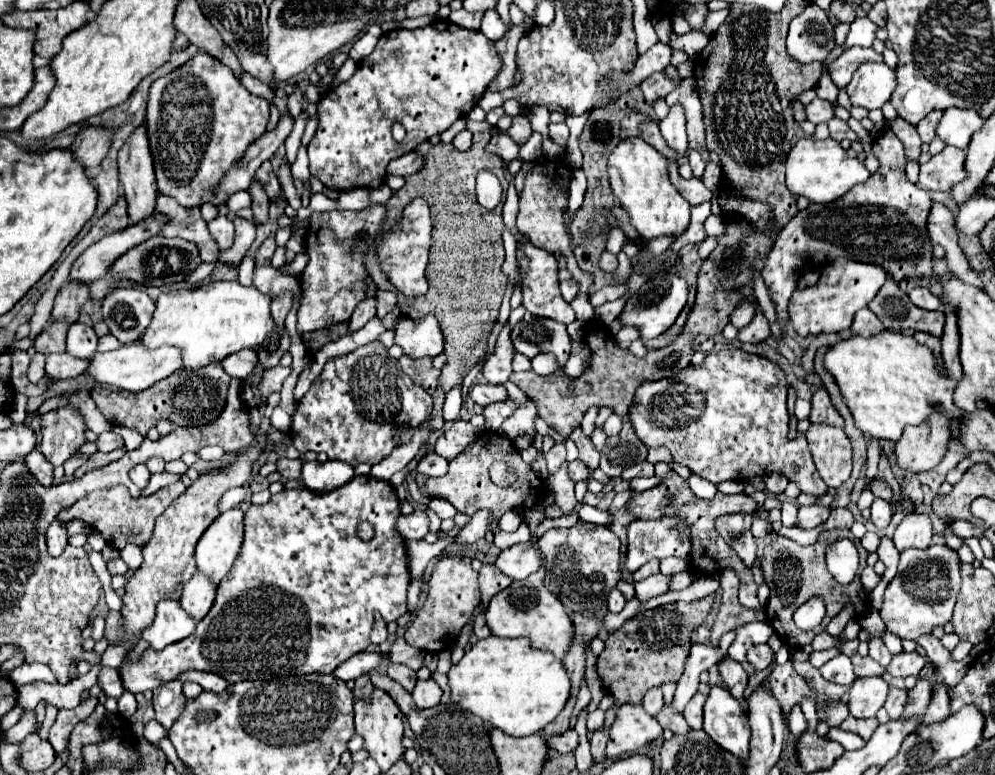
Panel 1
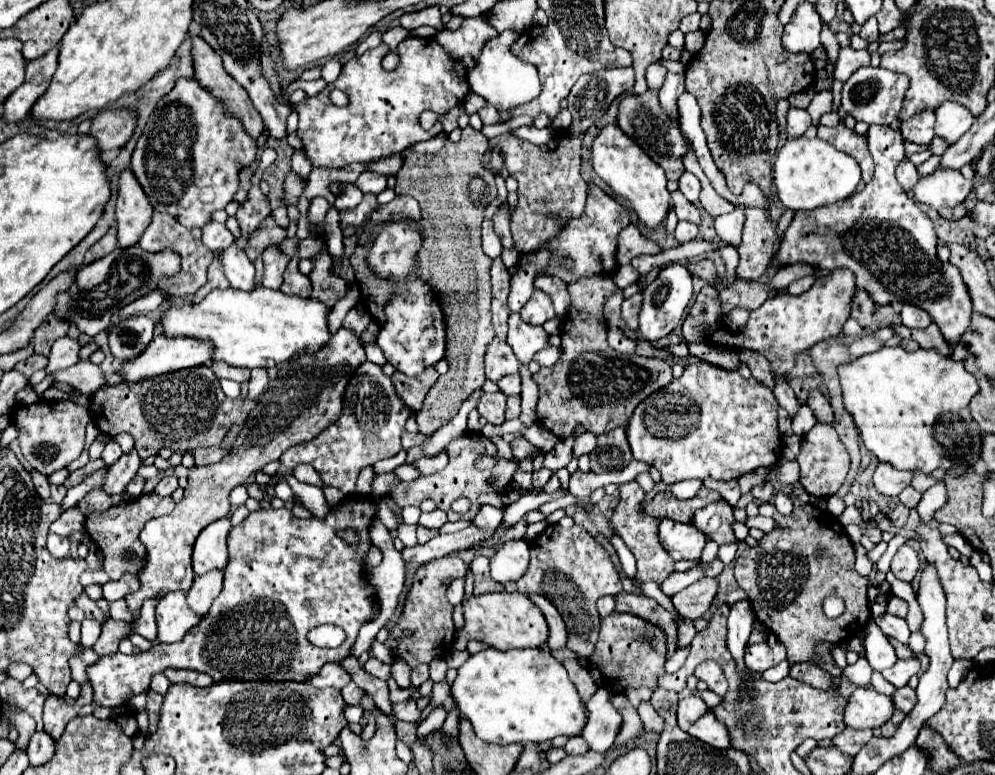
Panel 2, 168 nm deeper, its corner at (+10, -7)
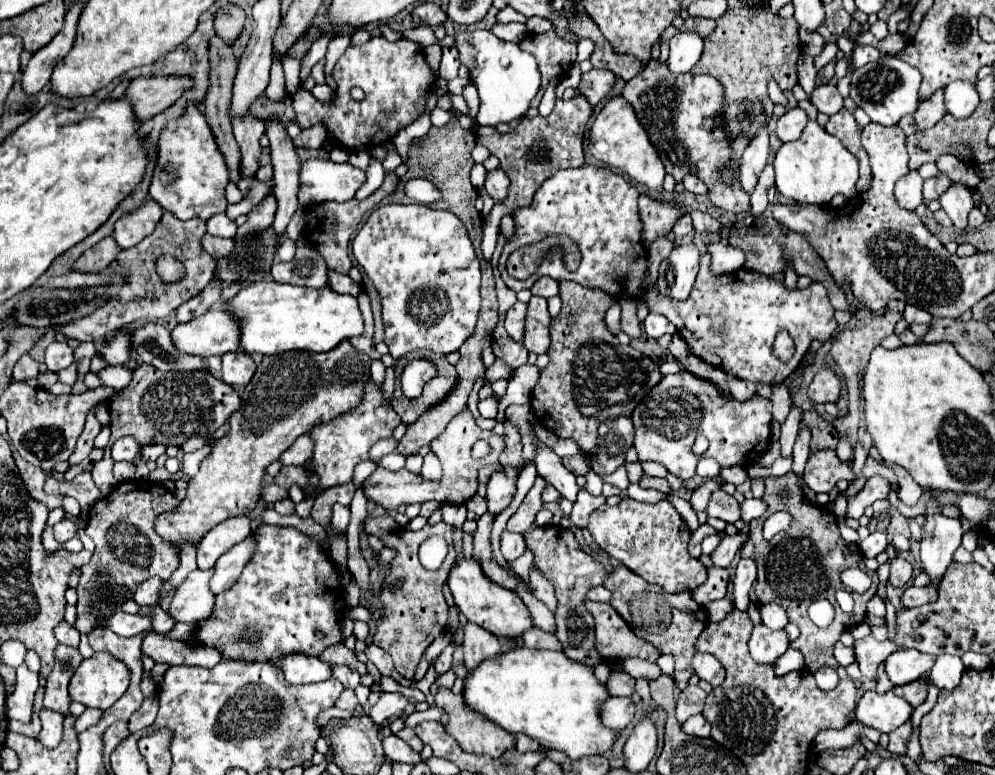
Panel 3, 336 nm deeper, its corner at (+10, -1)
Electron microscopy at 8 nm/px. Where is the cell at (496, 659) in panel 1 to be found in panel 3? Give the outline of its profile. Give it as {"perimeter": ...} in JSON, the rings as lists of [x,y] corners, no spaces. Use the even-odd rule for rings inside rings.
{"perimeter":[[[517,647],[513,651],[497,653],[495,657],[481,661],[463,679],[463,699],[471,711],[483,715],[509,733],[525,733],[549,749],[565,751],[571,759],[601,755],[613,745],[617,733],[603,727],[597,717],[597,701],[603,701],[607,697],[607,687],[595,679],[593,669],[569,659],[565,653],[559,651]]]}

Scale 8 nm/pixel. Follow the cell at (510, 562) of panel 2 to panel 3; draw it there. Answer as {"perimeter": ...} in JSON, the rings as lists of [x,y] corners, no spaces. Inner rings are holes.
{"perimeter":[[[503,531],[501,535],[501,553],[507,561],[515,561],[517,557],[521,557],[525,551],[525,539],[519,533],[509,533]]]}

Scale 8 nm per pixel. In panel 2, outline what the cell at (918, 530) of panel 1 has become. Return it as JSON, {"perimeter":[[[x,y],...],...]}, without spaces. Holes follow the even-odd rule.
{"perimeter":[[[909,543],[901,545],[899,551],[893,557],[893,563],[891,563],[893,575],[897,579],[901,579],[901,581],[911,583],[915,579],[915,575],[917,575],[917,569],[919,569],[919,555],[917,555],[917,551]]]}

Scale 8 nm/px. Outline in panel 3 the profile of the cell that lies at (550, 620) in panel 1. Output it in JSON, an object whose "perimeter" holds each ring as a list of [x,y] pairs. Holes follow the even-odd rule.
{"perimeter":[[[461,559],[459,565],[451,571],[447,585],[453,593],[455,605],[461,609],[461,613],[467,617],[467,621],[487,629],[489,633],[493,633],[497,637],[517,639],[529,627],[533,627],[533,617],[531,617],[527,605],[517,597],[517,593],[503,589],[503,587],[495,585],[493,581],[489,581],[481,573],[481,565],[475,559]]]}

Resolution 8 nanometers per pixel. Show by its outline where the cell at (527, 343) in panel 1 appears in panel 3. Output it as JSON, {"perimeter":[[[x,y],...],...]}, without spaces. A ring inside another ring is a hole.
{"perimeter":[[[515,303],[509,311],[507,311],[507,317],[505,317],[505,329],[509,333],[509,337],[513,341],[523,341],[523,333],[525,333],[525,311],[527,311],[527,305],[525,303]]]}

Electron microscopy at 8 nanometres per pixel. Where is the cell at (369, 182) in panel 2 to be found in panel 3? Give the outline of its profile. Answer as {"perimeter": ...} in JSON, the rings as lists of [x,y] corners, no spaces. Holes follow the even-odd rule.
{"perimeter":[[[309,159],[301,165],[299,171],[299,203],[303,207],[311,203],[323,203],[323,201],[349,201],[349,197],[355,195],[355,191],[365,183],[365,171],[349,165],[349,163],[333,163],[331,159]]]}

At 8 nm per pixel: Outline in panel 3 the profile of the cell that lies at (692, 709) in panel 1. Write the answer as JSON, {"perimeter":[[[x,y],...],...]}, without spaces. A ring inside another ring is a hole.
{"perimeter":[[[689,685],[687,689],[683,689],[679,695],[679,701],[677,701],[677,709],[675,709],[677,721],[685,723],[689,717],[699,715],[703,711],[705,697],[707,697],[707,693],[697,685]]]}

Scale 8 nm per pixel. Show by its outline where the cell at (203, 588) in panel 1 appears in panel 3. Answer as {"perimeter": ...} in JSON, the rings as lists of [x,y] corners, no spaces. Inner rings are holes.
{"perimeter":[[[251,537],[237,543],[231,551],[223,553],[213,567],[213,579],[209,581],[211,593],[217,595],[217,593],[223,593],[225,589],[229,589],[239,579],[241,569],[251,559],[251,555],[253,555],[253,539]]]}

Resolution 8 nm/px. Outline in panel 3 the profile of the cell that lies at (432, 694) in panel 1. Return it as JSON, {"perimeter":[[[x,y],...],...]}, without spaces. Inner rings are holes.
{"perimeter":[[[383,693],[379,701],[371,707],[371,719],[379,725],[387,717],[399,717],[407,707],[407,699],[403,693]]]}

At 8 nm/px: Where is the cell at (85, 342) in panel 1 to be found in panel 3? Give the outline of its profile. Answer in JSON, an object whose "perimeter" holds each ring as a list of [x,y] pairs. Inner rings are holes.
{"perimeter":[[[55,341],[45,351],[45,365],[49,371],[61,371],[73,363],[73,349],[65,341]]]}

